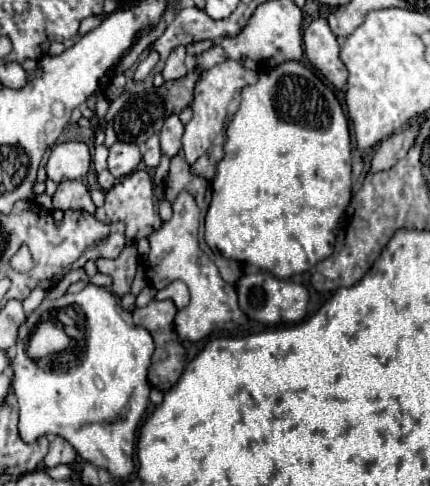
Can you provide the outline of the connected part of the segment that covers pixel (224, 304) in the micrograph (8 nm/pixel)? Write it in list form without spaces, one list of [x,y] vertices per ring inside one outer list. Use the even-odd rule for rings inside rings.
[[[182,191],[178,199],[172,203],[174,215],[168,223],[164,223],[156,233],[148,237],[150,241],[150,253],[148,253],[148,267],[146,277],[154,289],[164,289],[174,279],[180,279],[190,289],[190,305],[186,309],[180,309],[176,313],[174,325],[180,341],[200,341],[212,331],[232,331],[238,327],[246,315],[238,307],[238,295],[234,285],[226,283],[216,265],[200,251],[198,247],[198,221],[200,211],[196,207],[196,201],[190,193]]]

